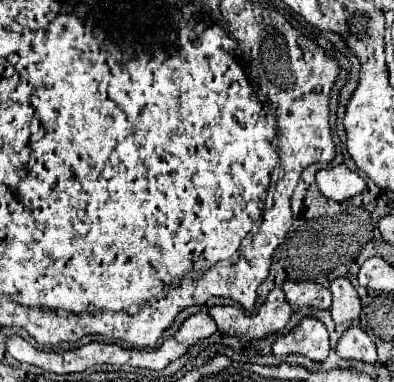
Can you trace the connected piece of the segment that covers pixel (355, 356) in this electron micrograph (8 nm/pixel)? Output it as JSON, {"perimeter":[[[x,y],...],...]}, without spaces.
{"perimeter":[[[356,326],[348,328],[342,334],[342,338],[338,340],[338,346],[336,346],[336,354],[344,360],[376,362],[376,346],[374,346],[372,338]]]}

